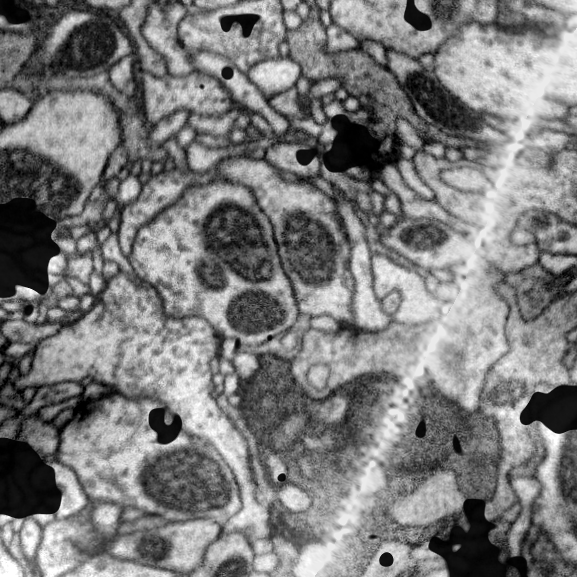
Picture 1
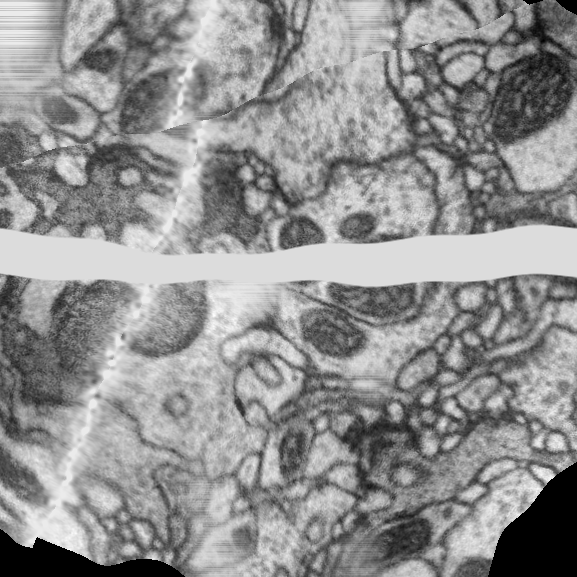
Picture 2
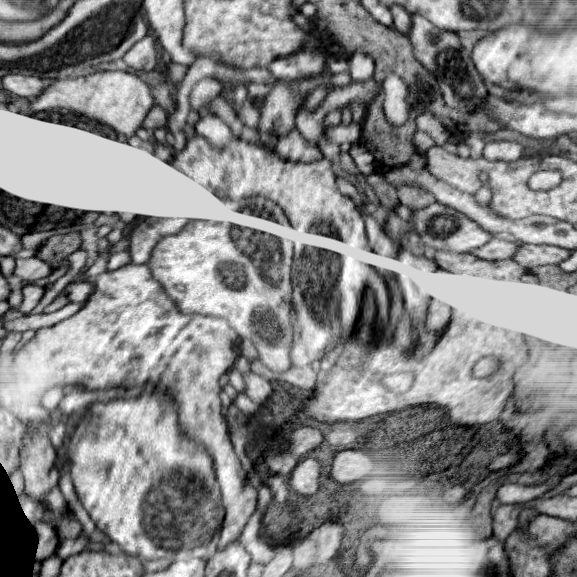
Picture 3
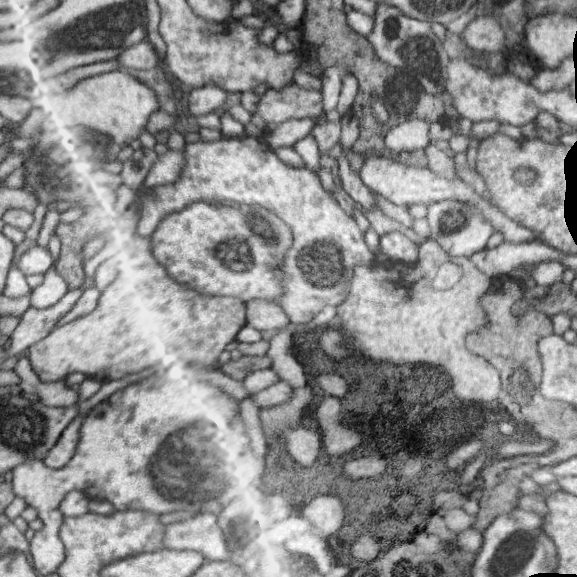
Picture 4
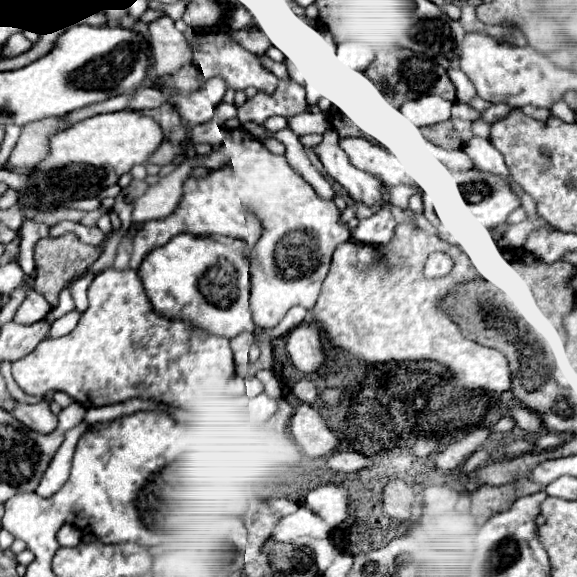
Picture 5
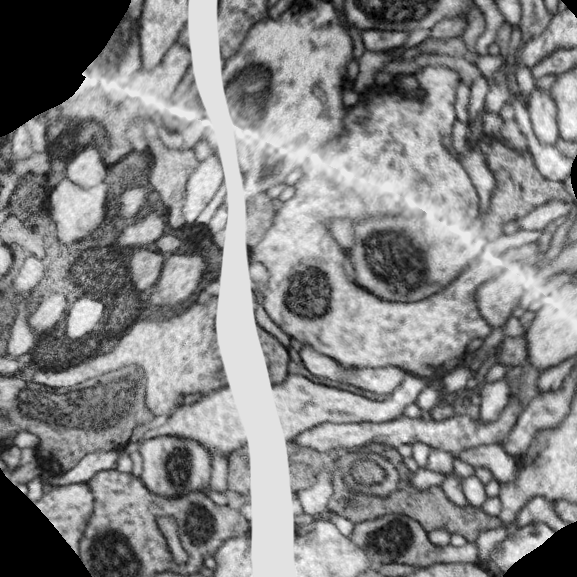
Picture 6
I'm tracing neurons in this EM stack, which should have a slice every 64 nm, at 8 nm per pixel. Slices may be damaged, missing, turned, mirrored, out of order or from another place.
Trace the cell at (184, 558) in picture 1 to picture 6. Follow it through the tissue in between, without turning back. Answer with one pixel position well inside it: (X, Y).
(164, 78)

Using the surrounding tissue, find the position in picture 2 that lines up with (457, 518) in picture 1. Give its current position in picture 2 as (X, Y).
(5, 316)

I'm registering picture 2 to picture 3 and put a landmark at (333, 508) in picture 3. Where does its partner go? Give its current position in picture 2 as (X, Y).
(102, 200)

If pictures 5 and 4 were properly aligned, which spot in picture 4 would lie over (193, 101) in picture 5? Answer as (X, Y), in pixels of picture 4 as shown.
(191, 63)

